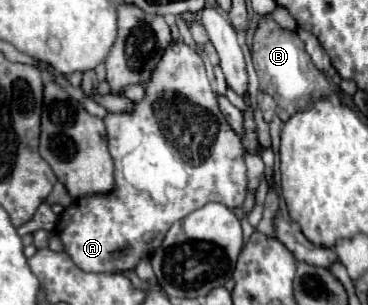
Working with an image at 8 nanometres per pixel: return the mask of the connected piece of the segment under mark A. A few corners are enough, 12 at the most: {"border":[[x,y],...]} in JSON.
{"border":[[167,46],[107,112],[115,186],[55,232],[127,272],[209,202],[241,206],[243,144],[201,54]]}

